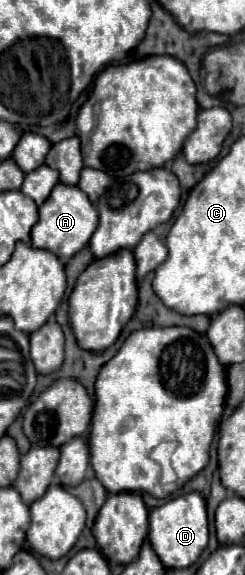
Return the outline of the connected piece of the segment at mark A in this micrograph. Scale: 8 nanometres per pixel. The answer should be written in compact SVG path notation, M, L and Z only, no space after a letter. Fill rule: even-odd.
M56 184L48 200L40 206L40 218L32 228L32 246L40 250L50 250L62 260L72 258L78 254L90 240L90 236L96 230L98 212L90 204L88 196L78 186L64 186Z

